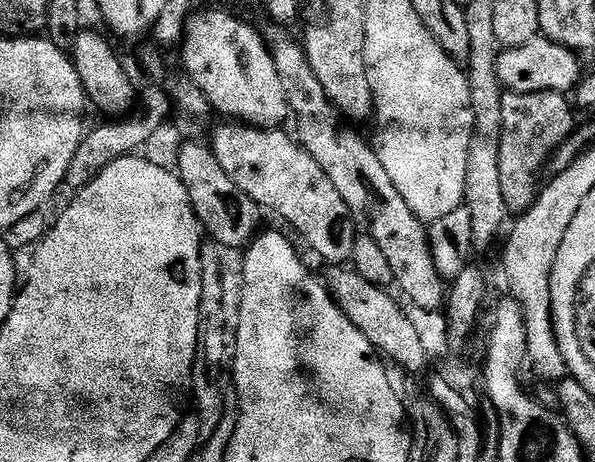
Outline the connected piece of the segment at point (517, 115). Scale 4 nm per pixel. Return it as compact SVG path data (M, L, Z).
M541 91L541 93L510 93L505 92L500 98L502 103L502 151L500 166L502 167L502 196L506 199L509 214L525 213L536 201L536 195L542 188L540 172L551 162L559 146L571 136L578 121L572 118L574 105L563 93Z

